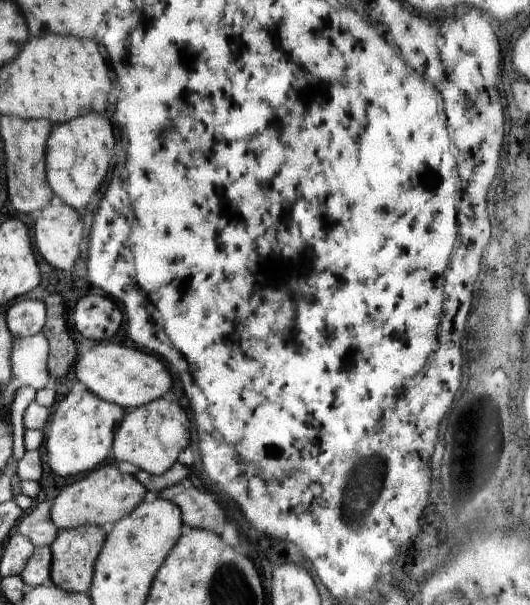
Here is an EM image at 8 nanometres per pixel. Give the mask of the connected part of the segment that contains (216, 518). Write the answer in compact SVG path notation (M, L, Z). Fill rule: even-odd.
M187 482L170 485L158 496L177 505L184 525L191 529L212 531L220 536L227 524L225 512L211 494Z

